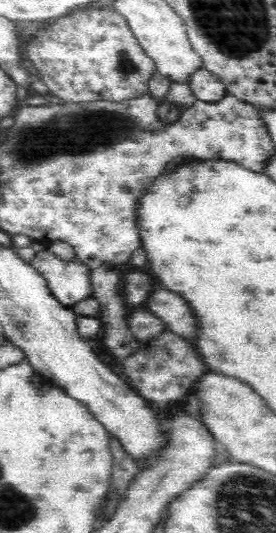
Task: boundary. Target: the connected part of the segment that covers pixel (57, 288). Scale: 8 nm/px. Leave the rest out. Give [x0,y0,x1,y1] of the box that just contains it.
[30,249,92,308]

